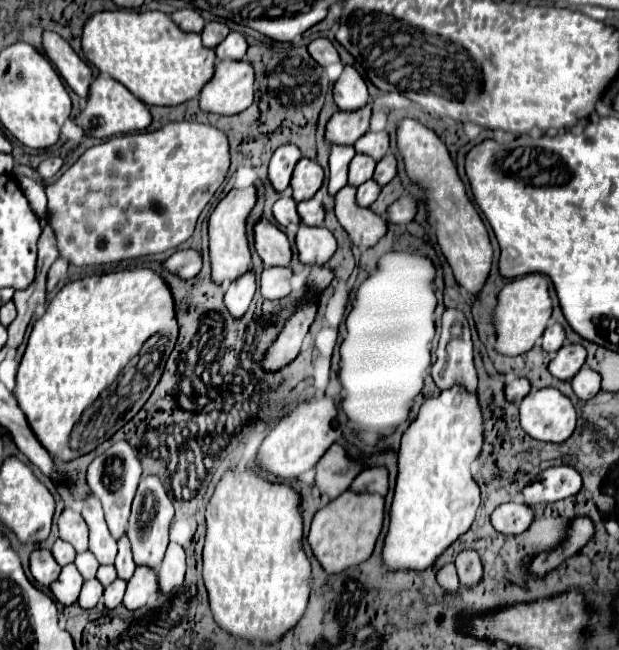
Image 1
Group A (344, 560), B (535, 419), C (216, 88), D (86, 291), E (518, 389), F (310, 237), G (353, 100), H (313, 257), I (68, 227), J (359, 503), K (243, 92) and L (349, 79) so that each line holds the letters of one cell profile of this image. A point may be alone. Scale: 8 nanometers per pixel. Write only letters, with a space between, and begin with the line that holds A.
A J
B
C K
D
E
F H
G L
I

